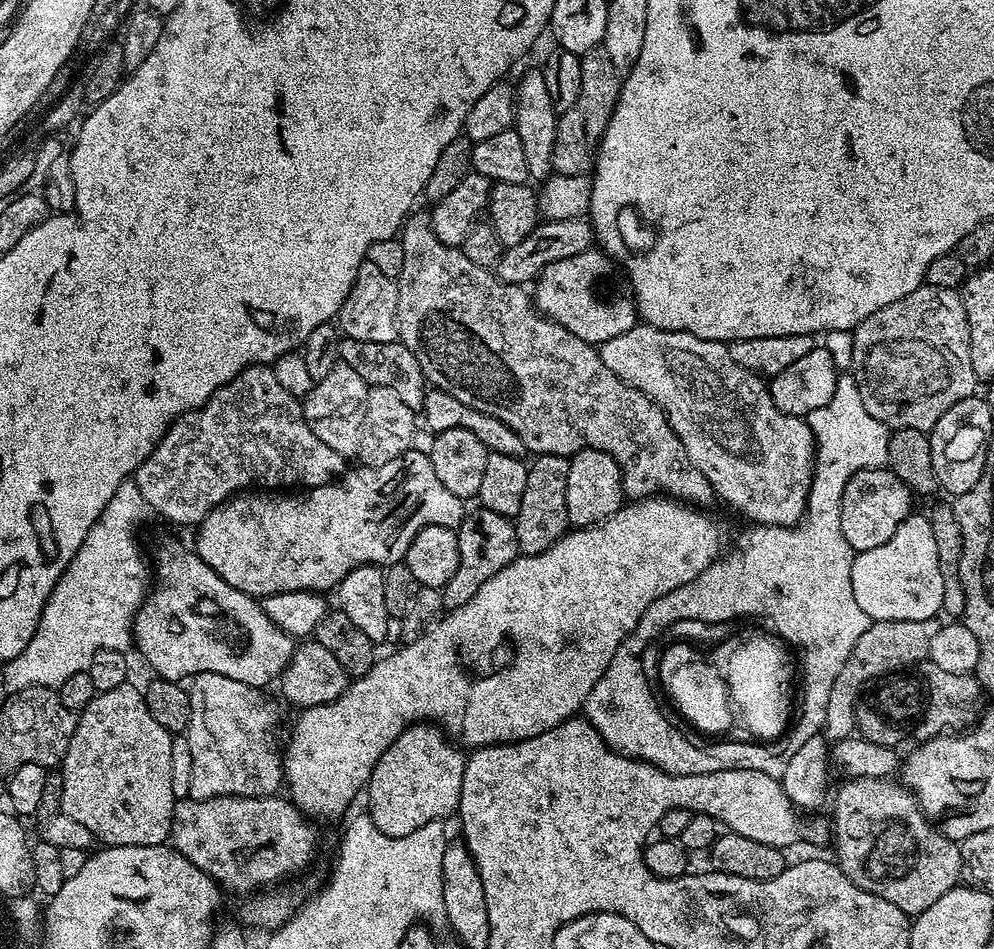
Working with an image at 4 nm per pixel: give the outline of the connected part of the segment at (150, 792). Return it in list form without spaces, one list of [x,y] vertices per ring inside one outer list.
[[[125,682],[114,690],[97,692],[90,706],[76,718],[76,729],[70,738],[60,772],[60,811],[86,826],[104,846],[154,846],[164,844],[172,835],[172,815],[177,797],[170,783],[170,750],[173,733],[165,730],[150,714],[143,691]]]

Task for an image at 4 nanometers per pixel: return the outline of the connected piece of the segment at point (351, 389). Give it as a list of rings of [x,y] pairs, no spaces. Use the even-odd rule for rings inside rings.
[[[339,362],[326,378],[314,384],[311,392],[302,400],[304,417],[310,430],[314,430],[314,434],[318,434],[318,438],[326,442],[330,450],[345,458],[359,457],[369,387],[365,380],[354,374],[354,370],[350,370],[350,366]]]

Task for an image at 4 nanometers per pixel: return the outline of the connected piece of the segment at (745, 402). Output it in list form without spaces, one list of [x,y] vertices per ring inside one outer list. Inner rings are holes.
[[[640,322],[626,330],[626,334],[618,334],[618,338],[599,345],[598,351],[602,362],[606,362],[618,378],[649,396],[664,412],[690,462],[702,470],[719,499],[721,496],[730,507],[737,508],[753,525],[758,525],[758,518],[760,524],[766,524],[768,518],[768,524],[791,528],[804,519],[810,507],[816,439],[812,437],[807,419],[778,410],[769,385],[763,379],[752,380],[754,373],[748,376],[750,370],[740,372],[738,362],[730,358],[728,344],[716,348],[719,342]],[[762,458],[770,464],[764,476],[770,502],[754,504],[752,478],[756,476],[752,474],[756,474],[758,468],[760,476]],[[790,506],[792,516],[788,516]]]

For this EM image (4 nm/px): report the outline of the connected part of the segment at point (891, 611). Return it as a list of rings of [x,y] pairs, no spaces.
[[[910,514],[882,546],[855,553],[852,557],[854,602],[862,606],[869,621],[930,620],[942,612],[942,570],[938,570],[938,549],[927,515]]]

